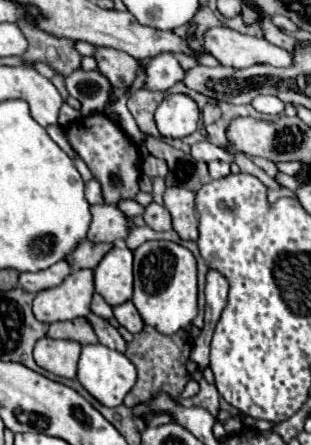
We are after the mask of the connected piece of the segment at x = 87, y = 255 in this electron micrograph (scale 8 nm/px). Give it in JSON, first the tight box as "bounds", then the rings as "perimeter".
{"bounds":[68,240,112,270],"perimeter":[[[84,240],[78,244],[78,248],[68,256],[68,264],[72,264],[72,270],[94,270],[96,264],[104,258],[104,254],[112,248],[112,244],[94,244],[90,240]]]}

